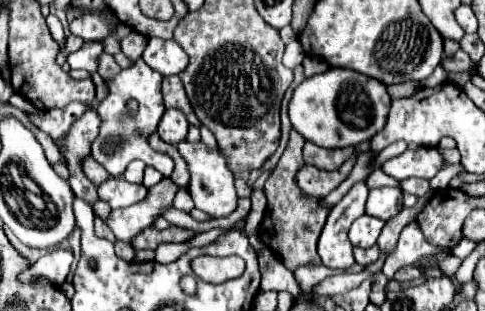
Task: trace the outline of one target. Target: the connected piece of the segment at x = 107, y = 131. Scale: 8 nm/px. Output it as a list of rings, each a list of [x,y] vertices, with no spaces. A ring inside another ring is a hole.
[[[137,59],[133,67],[123,69],[113,81],[107,81],[111,93],[97,107],[97,113],[99,113],[99,117],[103,121],[103,125],[101,125],[99,137],[93,141],[91,155],[95,157],[95,161],[99,161],[109,171],[109,175],[119,177],[133,159],[141,159],[147,165],[157,167],[165,177],[169,177],[173,173],[173,159],[169,155],[165,155],[165,153],[153,151],[149,147],[149,143],[147,143],[147,137],[157,129],[159,119],[165,113],[161,81],[163,81],[163,75],[153,71],[149,65],[145,65],[143,59]],[[129,99],[137,99],[139,101],[137,117],[131,117],[127,113],[127,109],[125,109],[125,103]]]

